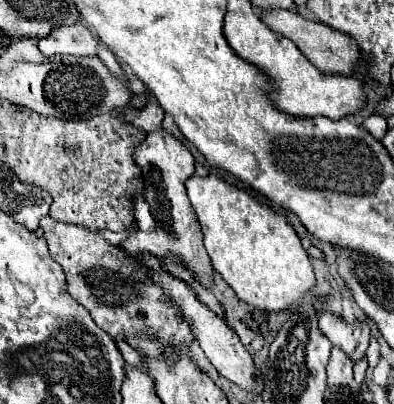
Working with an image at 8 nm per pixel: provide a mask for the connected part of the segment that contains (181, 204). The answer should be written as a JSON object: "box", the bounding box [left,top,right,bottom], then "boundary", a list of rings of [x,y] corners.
{"box":[120,129,214,289],"boundary":[[[158,129],[150,135],[146,135],[142,145],[134,151],[134,159],[142,169],[144,183],[146,183],[144,199],[148,201],[150,211],[152,211],[158,227],[152,233],[134,231],[132,235],[128,235],[120,243],[120,247],[130,255],[134,255],[134,253],[154,253],[154,255],[176,253],[182,257],[184,265],[188,269],[192,269],[208,289],[212,289],[212,285],[214,285],[212,263],[210,263],[210,257],[204,249],[202,231],[200,231],[196,213],[190,205],[190,199],[186,195],[186,187],[184,187],[184,181],[194,175],[192,153],[180,141],[176,141],[176,137],[172,133],[168,133],[166,129]]]}

